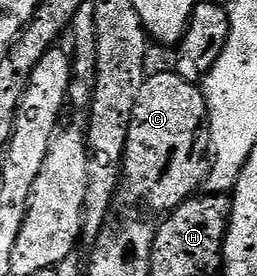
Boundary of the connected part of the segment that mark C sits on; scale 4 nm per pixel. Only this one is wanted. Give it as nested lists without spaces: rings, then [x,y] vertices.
[[[173,69],[148,74],[141,85],[129,137],[123,154],[121,191],[131,199],[143,199],[151,211],[170,213],[208,182],[213,144],[202,86],[182,79]]]

